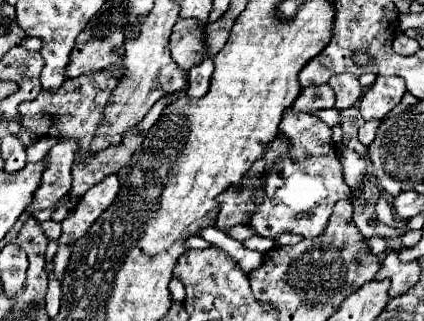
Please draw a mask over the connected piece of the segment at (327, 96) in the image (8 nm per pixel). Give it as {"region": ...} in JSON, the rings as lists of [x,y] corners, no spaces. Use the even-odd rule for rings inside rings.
{"region":[[[311,86],[311,88],[303,88],[303,92],[299,94],[299,98],[293,104],[295,114],[305,112],[305,114],[313,114],[317,110],[325,110],[325,108],[333,108],[335,104],[335,94],[331,90],[331,86]]]}

